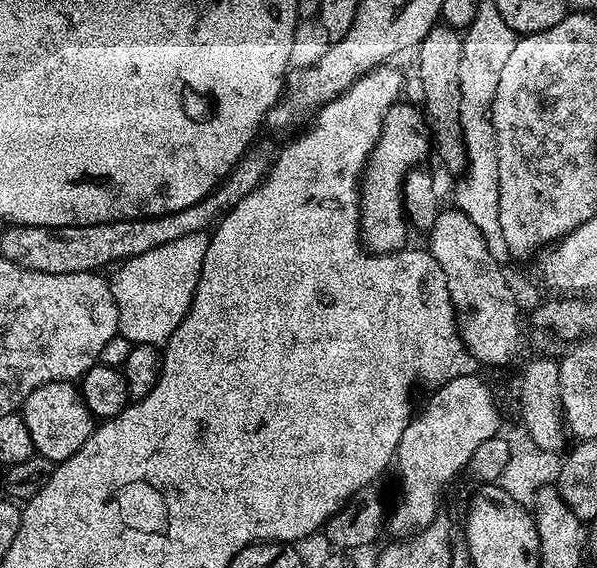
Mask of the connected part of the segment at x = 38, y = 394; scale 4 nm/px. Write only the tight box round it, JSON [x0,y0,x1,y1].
[19,381,95,463]

